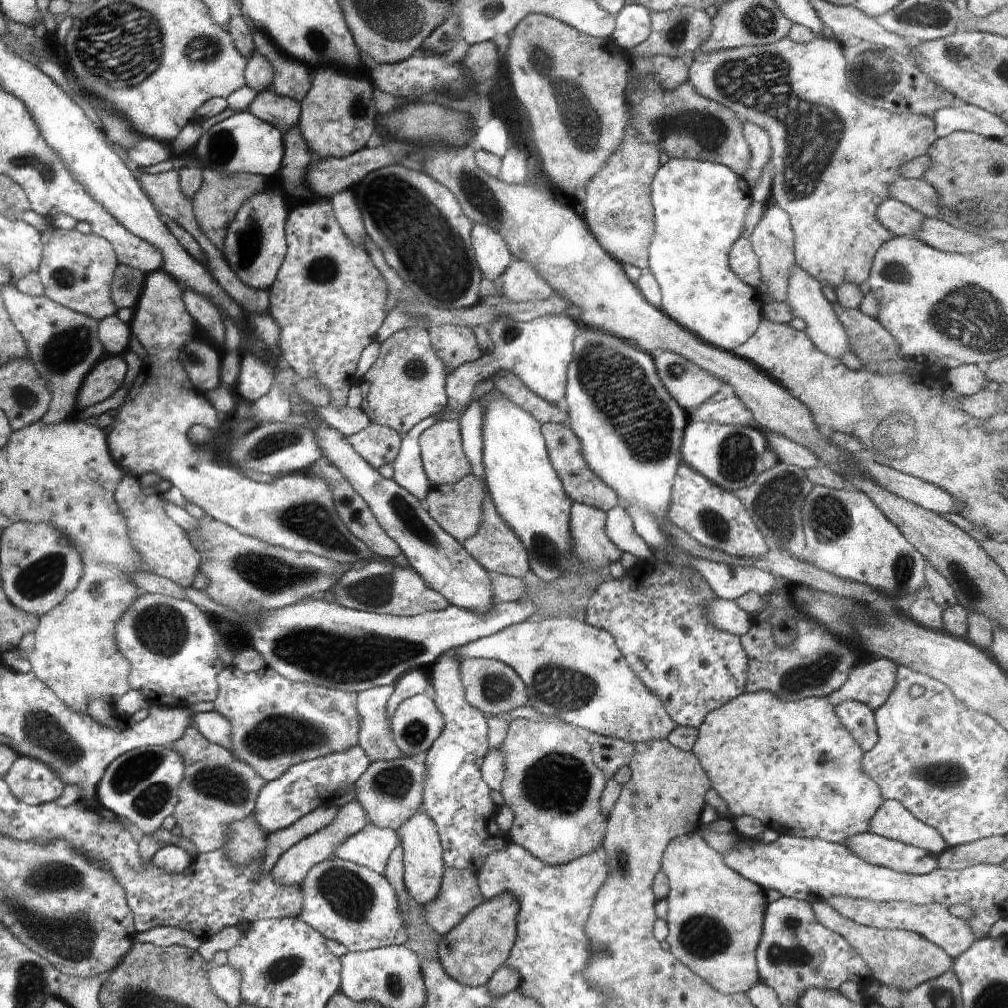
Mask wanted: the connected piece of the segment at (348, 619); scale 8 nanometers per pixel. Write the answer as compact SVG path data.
M190 586L184 587L183 594L184 599L206 614L218 614L232 622L236 620L240 626L244 624L251 635L251 648L260 654L267 669L284 679L354 694L373 687L395 685L409 671L429 670L448 650L488 637L513 623L538 617L537 607L529 597L520 601L496 601L484 615L449 605L445 610L416 617L358 611L316 597L266 611L261 621L246 624L238 613L218 605L205 591Z

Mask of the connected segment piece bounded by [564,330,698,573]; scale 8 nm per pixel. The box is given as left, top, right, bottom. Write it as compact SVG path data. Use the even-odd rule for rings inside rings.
M582 330L580 336L574 340L573 348L573 360L567 371L564 397L570 417L568 426L579 441L584 463L622 500L622 508L632 520L634 531L644 540L648 549L665 552L666 559L662 562L666 562L674 573L694 573L698 568L690 564L693 556L669 541L661 525L669 514L673 481L681 464L678 452L684 430L689 423L687 411L680 409L666 394L656 375L655 362L649 354L634 345L598 330Z

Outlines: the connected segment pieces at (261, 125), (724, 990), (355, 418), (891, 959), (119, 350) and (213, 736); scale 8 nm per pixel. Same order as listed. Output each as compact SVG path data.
M243 111L209 127L208 132L200 136L191 156L200 169L212 170L222 177L243 173L276 179L282 167L284 146L283 134L278 128Z
M698 834L674 838L662 856L661 870L667 877L666 942L674 957L684 964L693 974L708 982L717 992L728 995L746 993L760 982L756 954L762 939L763 919L768 907L767 894L754 882L745 880L740 874L724 863L723 856L715 852Z
M329 405L317 409L321 418L346 438L356 435L371 424L361 409L352 409L348 406L344 409L334 409Z
M826 901L816 902L811 908L816 921L831 932L842 936L848 945L853 947L867 961L874 978L879 982L888 984L888 986L898 986L901 989L909 990L919 983L940 977L953 969L953 960L942 948L935 946L914 932L881 930L857 924L842 917Z
M115 315L99 321L100 328L97 330L98 339L106 355L123 356L128 350L131 340L131 329Z
M214 711L194 713L192 723L192 726L210 743L218 744L233 752L231 750L231 725L221 715Z

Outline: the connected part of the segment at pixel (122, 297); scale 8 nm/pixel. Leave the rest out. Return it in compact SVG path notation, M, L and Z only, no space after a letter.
M118 265L110 290L114 307L117 309L134 308L141 296L144 278L140 270Z

